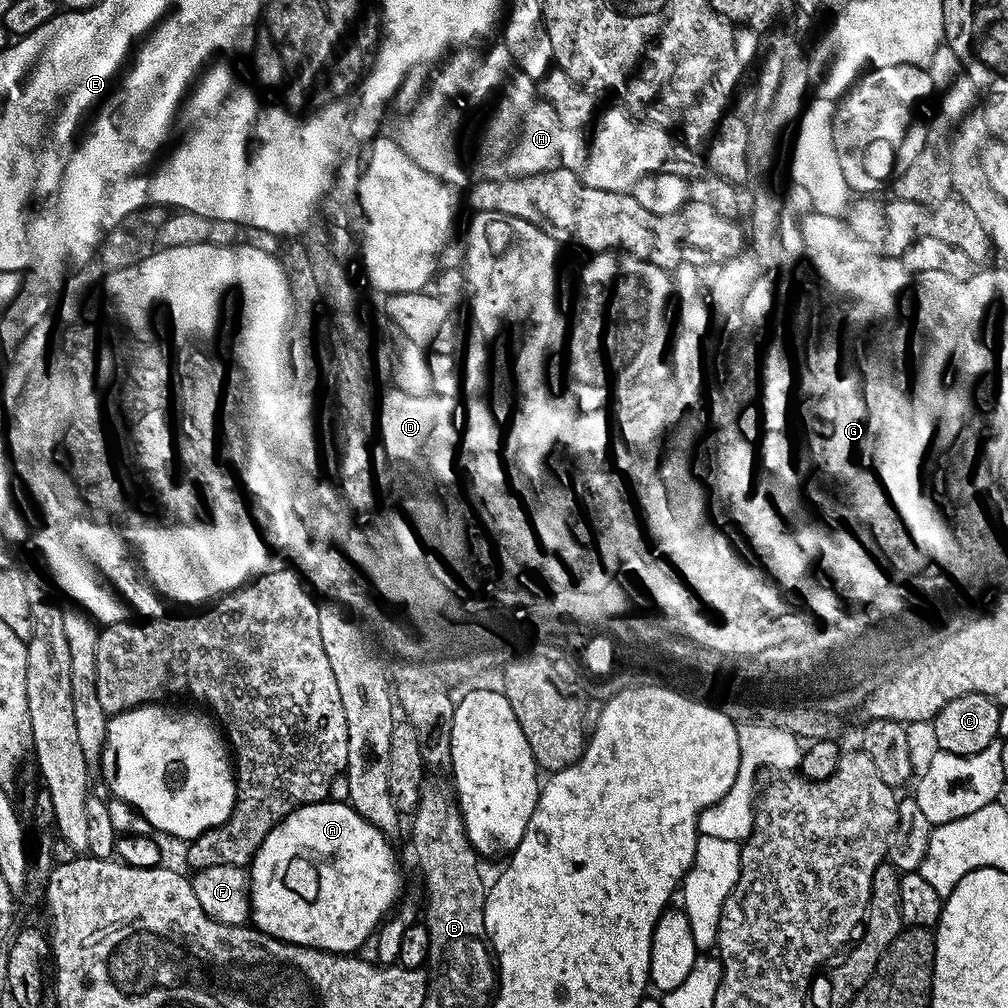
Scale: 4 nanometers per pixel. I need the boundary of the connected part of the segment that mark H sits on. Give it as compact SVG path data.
M496 42L493 48L485 52L475 52L474 49L472 46L457 47L443 61L444 69L437 76L435 73L436 90L432 94L432 112L436 116L409 115L409 120L398 135L399 143L410 156L427 172L439 176L441 180L453 186L468 186L478 180L509 180L549 172L555 168L575 169L580 166L576 164L584 164L588 160L587 175L599 188L632 192L644 179L645 183L657 174L673 172L679 176L695 178L706 168L705 157L695 147L681 142L669 129L634 118L633 113L620 106L599 113L594 124L596 133L592 136L592 149L588 152L588 144L583 136L585 133L568 128L560 121L558 114L540 95L537 81L517 66L516 59L503 43Z

